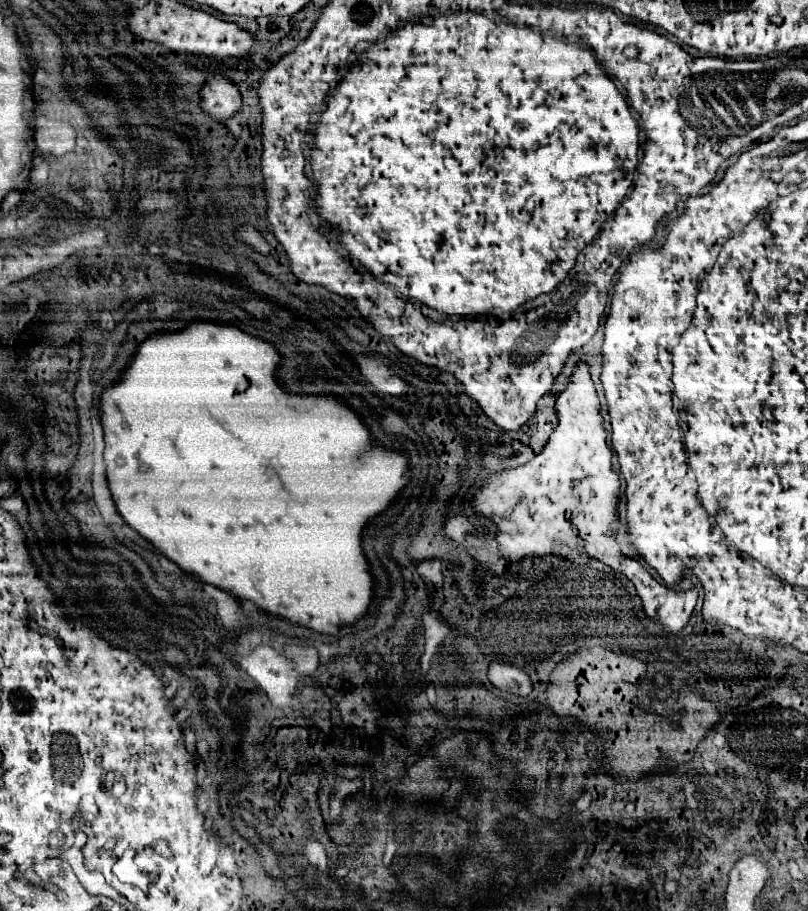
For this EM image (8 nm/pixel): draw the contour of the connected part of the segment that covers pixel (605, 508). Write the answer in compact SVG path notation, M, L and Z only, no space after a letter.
M580 363L566 391L558 395L556 415L558 425L544 451L520 467L492 473L492 481L482 481L470 499L472 513L492 521L498 527L498 555L506 563L554 555L554 543L562 543L572 549L584 547L588 557L602 561L618 573L624 573L624 577L634 583L636 593L642 599L644 613L658 619L666 635L678 635L688 625L698 591L694 587L688 591L668 589L642 565L622 557L618 551L614 531L618 529L616 507L620 479L612 471L612 451L606 445L600 403L588 365Z

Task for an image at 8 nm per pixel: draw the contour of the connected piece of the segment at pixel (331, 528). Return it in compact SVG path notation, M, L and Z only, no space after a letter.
M202 321L190 323L188 329L178 333L158 333L146 339L138 347L132 365L124 371L122 379L102 395L108 487L116 509L126 523L150 545L174 559L182 571L196 573L204 583L218 585L244 601L252 601L260 609L290 619L292 623L304 625L318 633L336 635L344 623L356 623L362 619L372 601L374 585L362 551L362 529L366 521L382 513L398 497L398 491L410 481L406 475L408 459L402 453L386 451L374 445L366 425L360 421L360 417L356 417L356 413L352 413L352 409L348 409L348 405L344 405L344 401L336 401L336 397L292 395L284 391L274 379L278 361L280 355L270 343L242 333L236 327L222 327Z

